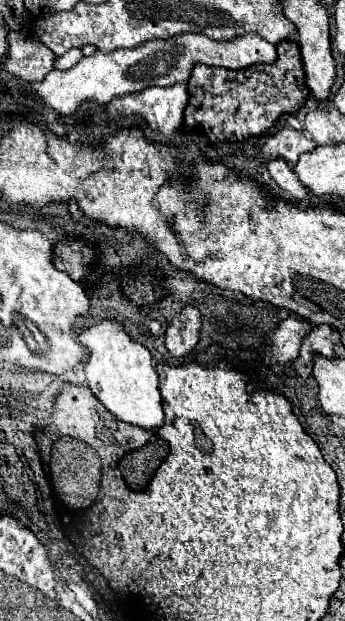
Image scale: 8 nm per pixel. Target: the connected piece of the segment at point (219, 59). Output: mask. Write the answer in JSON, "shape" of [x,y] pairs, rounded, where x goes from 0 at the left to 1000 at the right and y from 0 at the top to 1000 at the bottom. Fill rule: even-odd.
{"shape":[[[522,53],[493,63],[435,63],[383,79],[330,79],[319,85],[278,82],[261,92],[238,92],[226,105],[197,114],[151,111],[128,130],[87,137],[87,153],[110,153],[186,188],[214,188],[220,172],[238,163],[313,166],[325,156],[359,156],[441,137],[487,140],[522,130],[545,130],[568,105],[603,108],[655,108],[655,111],[707,111],[742,101],[788,101],[800,95],[800,72],[777,69],[748,53],[707,53],[667,66],[620,66],[603,56],[580,53]]]}

